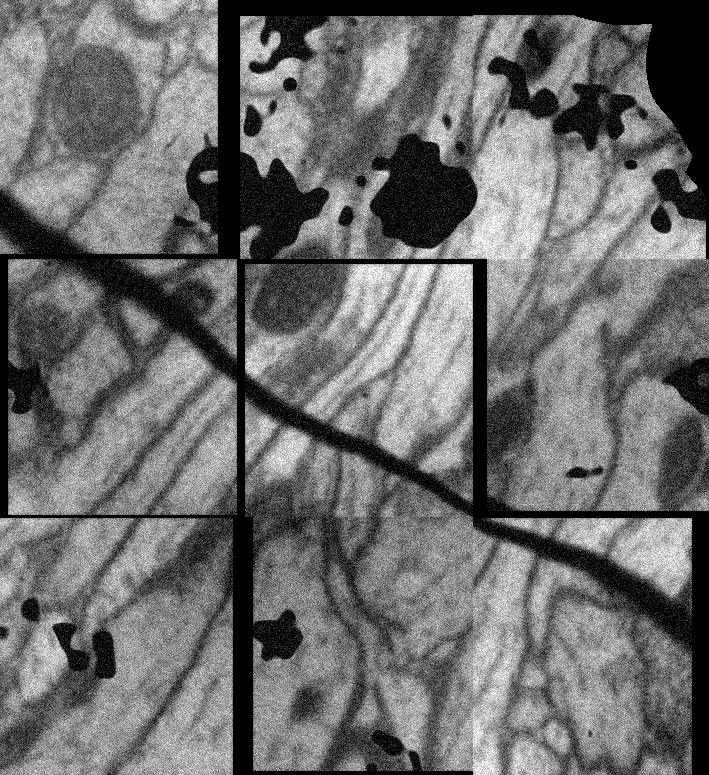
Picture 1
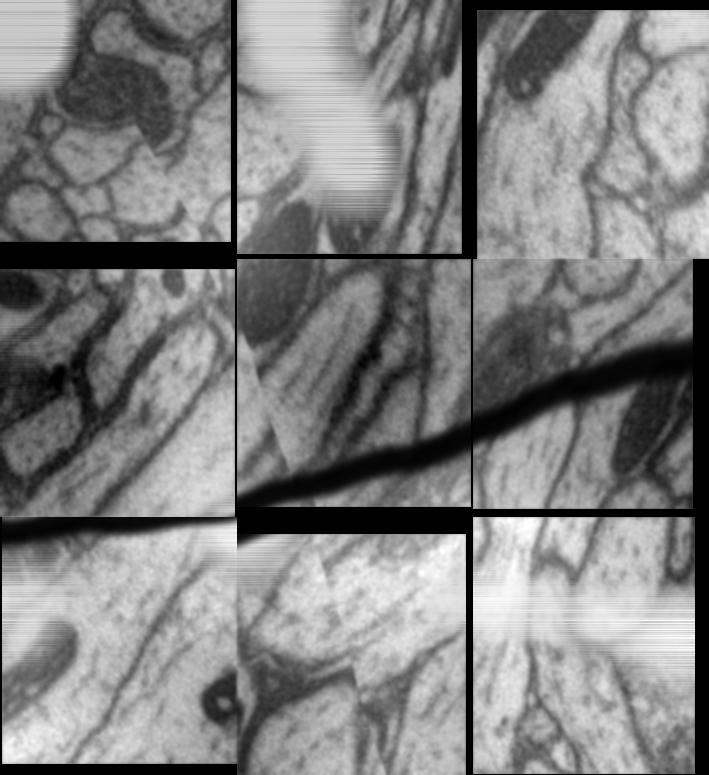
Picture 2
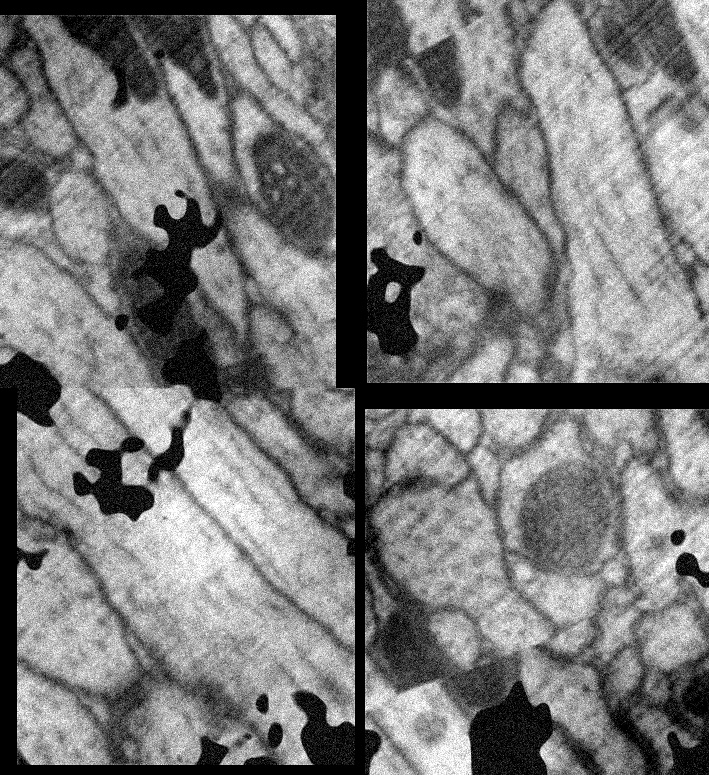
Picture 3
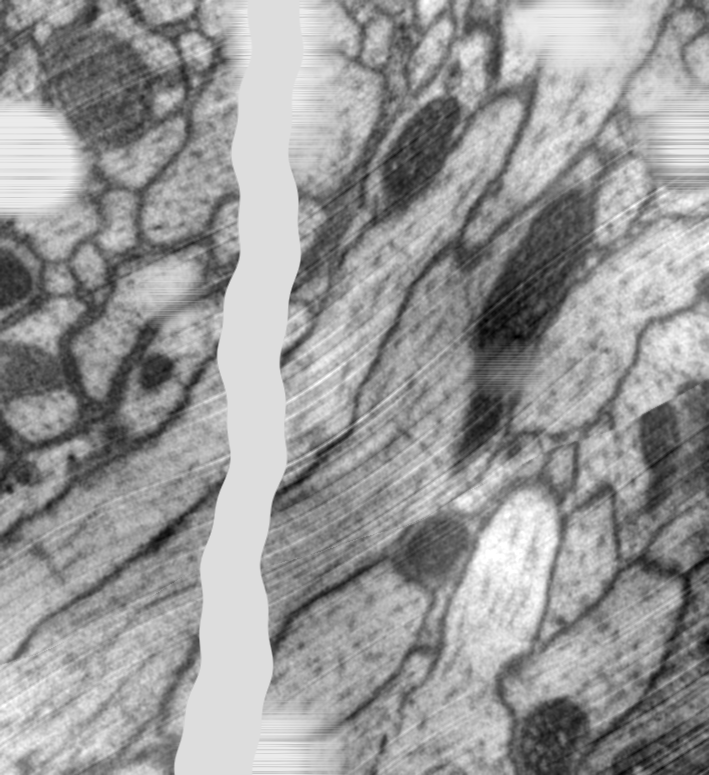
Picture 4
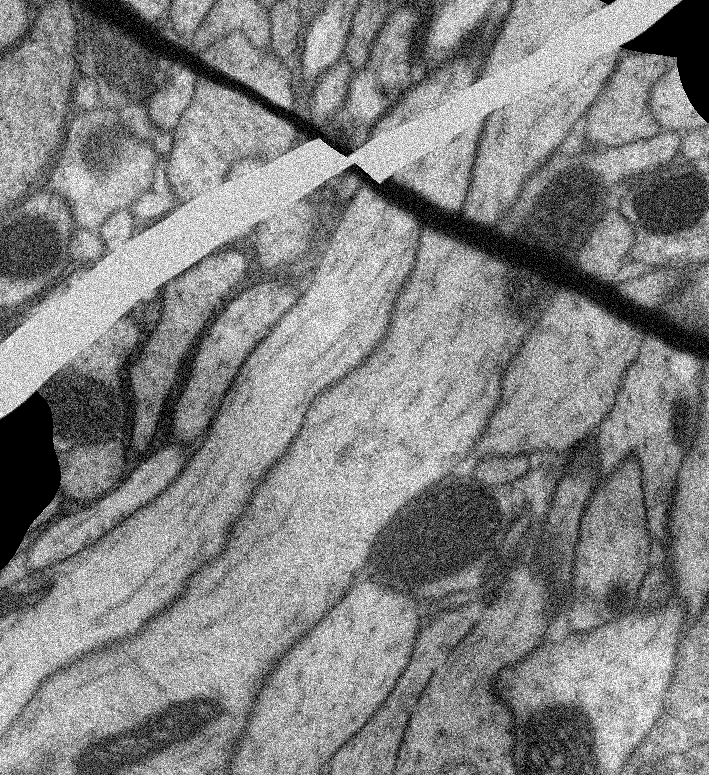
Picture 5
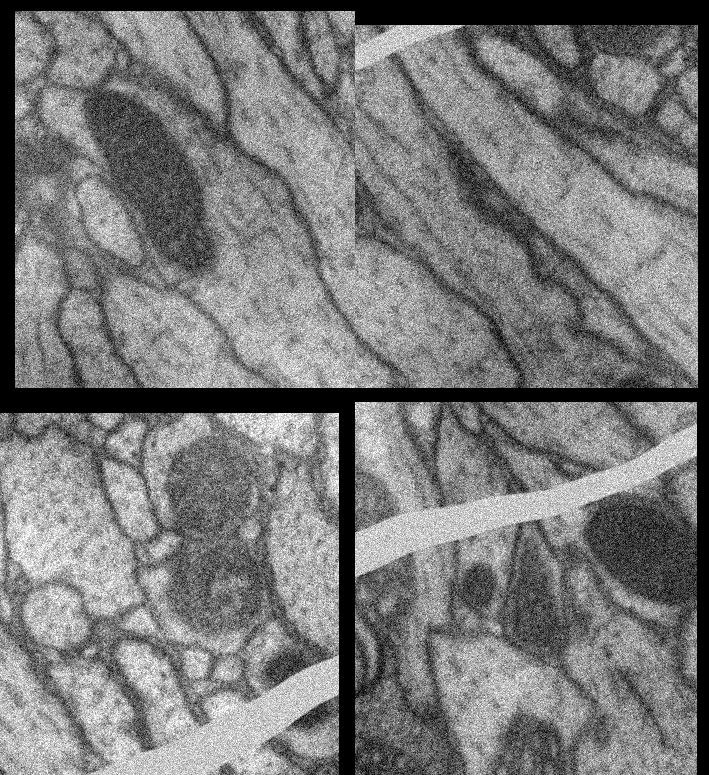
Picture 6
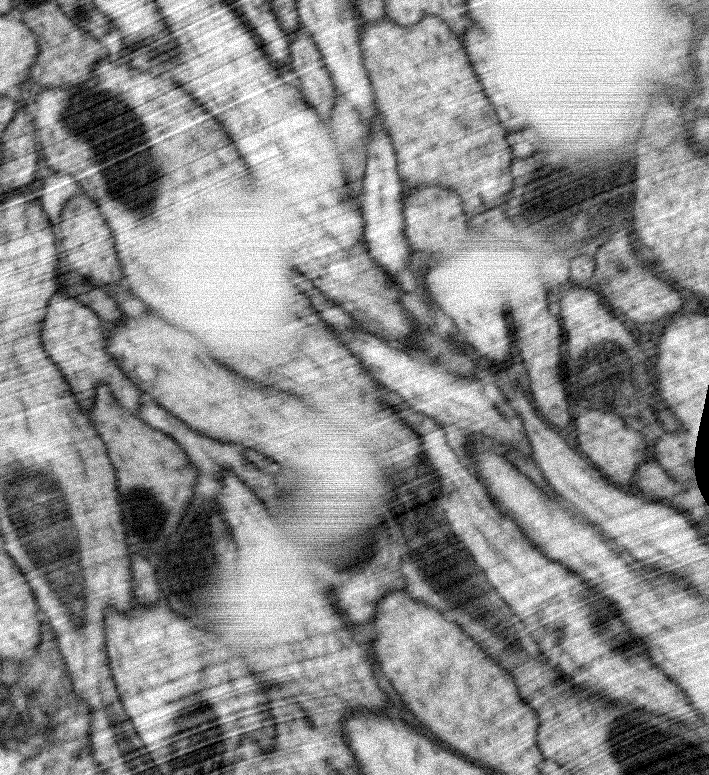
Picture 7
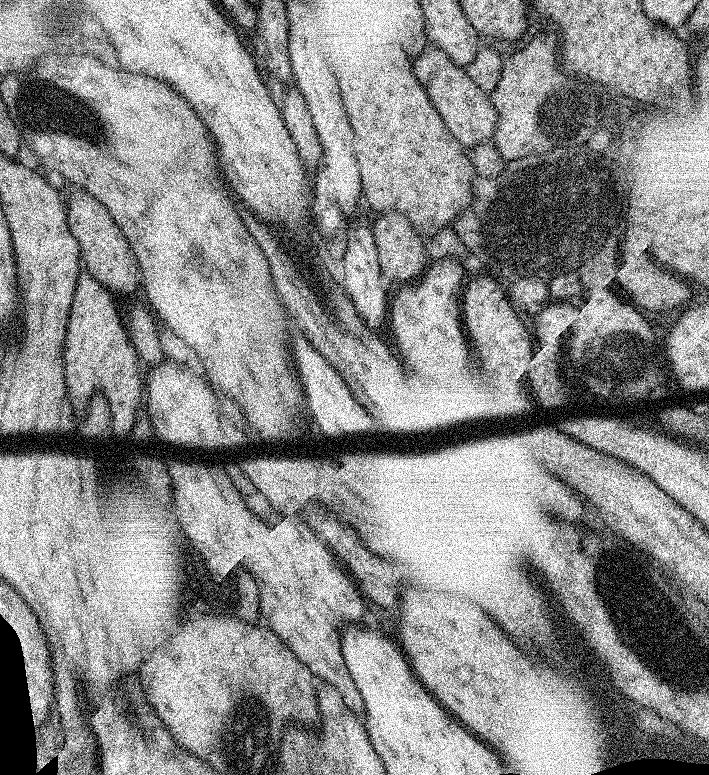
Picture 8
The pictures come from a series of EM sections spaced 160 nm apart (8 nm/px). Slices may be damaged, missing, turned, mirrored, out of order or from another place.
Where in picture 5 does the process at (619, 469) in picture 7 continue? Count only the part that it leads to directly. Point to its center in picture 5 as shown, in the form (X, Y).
(88, 472)

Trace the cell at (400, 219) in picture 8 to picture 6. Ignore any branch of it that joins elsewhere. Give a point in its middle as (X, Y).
(55, 617)

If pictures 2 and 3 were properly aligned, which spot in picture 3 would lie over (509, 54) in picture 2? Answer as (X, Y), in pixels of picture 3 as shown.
(153, 77)

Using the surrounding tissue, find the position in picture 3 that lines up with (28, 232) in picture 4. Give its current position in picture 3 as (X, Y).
(677, 638)

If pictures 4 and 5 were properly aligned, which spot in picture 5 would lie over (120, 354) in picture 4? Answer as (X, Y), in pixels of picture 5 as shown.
(157, 386)

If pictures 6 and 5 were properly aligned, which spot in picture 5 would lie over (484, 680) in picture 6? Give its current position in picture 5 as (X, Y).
(602, 683)

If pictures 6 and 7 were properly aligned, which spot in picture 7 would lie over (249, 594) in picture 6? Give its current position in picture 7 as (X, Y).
(611, 203)

